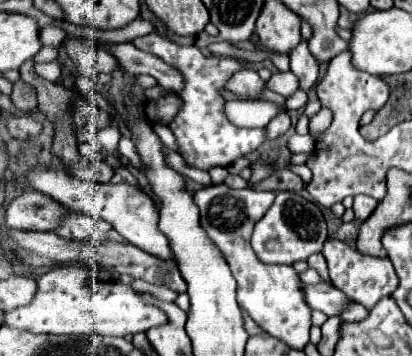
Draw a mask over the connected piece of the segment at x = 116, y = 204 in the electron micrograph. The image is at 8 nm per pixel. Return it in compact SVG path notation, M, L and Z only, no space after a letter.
M39 167L39 169L31 171L29 183L31 183L31 189L47 193L57 203L65 203L65 207L69 207L71 211L81 211L81 213L87 213L91 217L97 217L97 219L101 217L101 219L109 221L115 231L119 231L127 241L131 241L139 249L143 249L151 255L163 257L163 259L171 259L167 239L157 229L159 211L157 211L153 199L149 195L145 195L139 187L129 185L129 183L79 181L79 179L67 175L65 171L53 171L53 169L45 169L45 167Z

